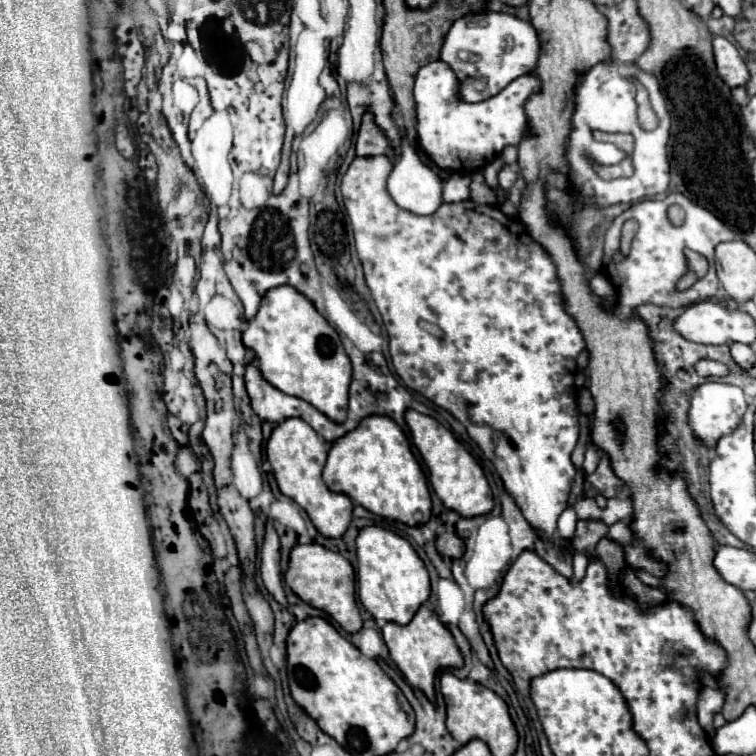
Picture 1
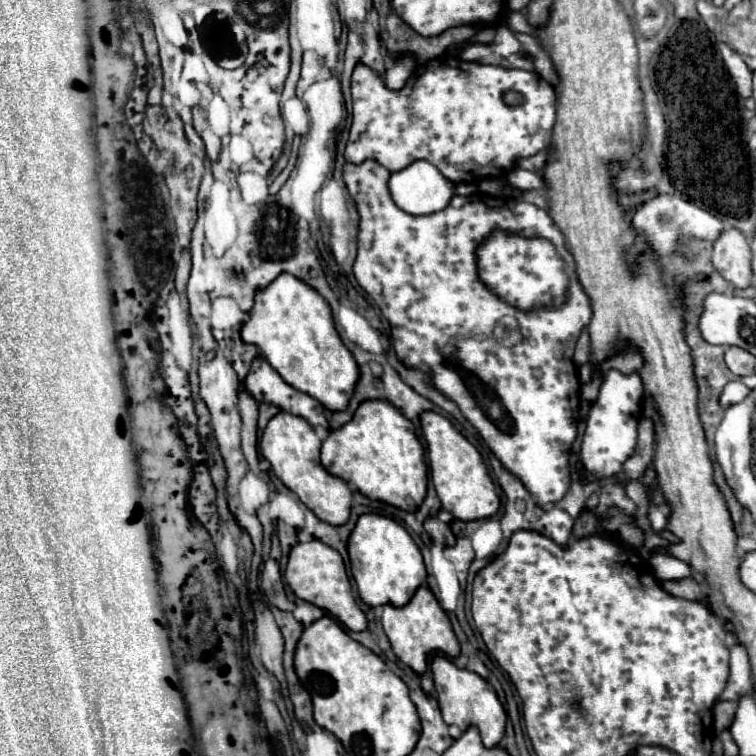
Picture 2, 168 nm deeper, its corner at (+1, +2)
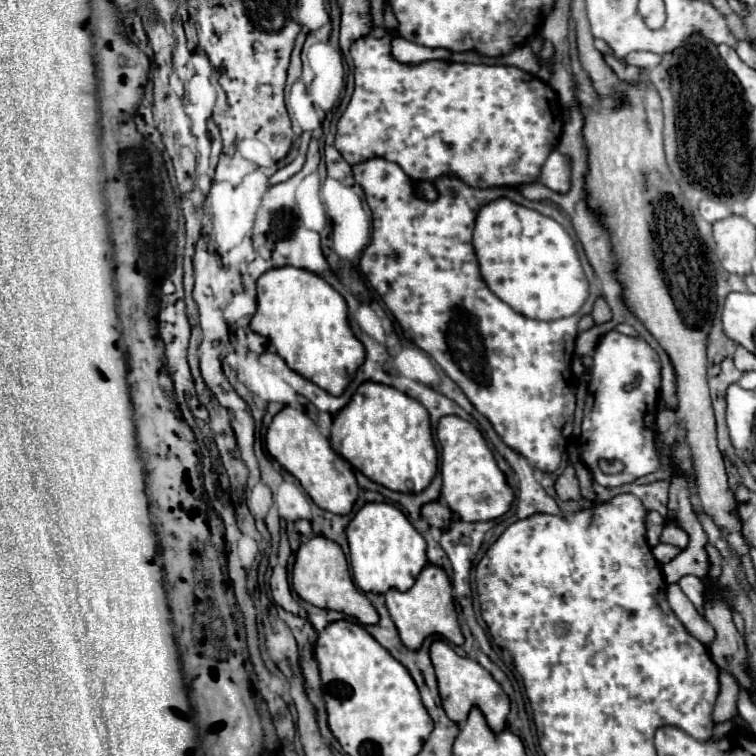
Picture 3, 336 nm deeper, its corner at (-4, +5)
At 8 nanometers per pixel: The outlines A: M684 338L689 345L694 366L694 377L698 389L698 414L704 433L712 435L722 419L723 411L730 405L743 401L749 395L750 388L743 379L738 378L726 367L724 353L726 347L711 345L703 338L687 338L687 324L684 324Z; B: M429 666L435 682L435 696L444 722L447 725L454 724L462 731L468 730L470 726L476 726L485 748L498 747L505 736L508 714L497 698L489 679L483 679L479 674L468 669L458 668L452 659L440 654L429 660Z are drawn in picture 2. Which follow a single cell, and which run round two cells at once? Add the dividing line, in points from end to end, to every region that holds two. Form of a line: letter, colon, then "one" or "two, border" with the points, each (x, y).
A: two, border (738, 378), (731, 380), (718, 395), (717, 402), (722, 412)
B: one

